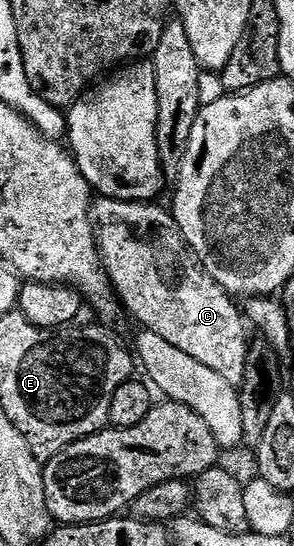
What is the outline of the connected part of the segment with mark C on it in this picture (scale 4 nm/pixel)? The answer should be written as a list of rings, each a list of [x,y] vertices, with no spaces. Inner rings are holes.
[[[100,197],[93,206],[93,221],[99,243],[99,257],[107,271],[111,287],[121,303],[140,322],[140,327],[149,332],[157,332],[161,340],[173,344],[173,348],[181,348],[185,356],[193,356],[193,360],[205,364],[205,368],[213,368],[217,376],[229,380],[229,384],[239,388],[245,380],[245,368],[249,337],[248,323],[245,314],[239,310],[236,299],[223,291],[202,266],[189,257],[189,247],[184,240],[179,225],[175,222],[174,213],[170,209],[162,210],[151,202],[126,202],[116,198]]]

